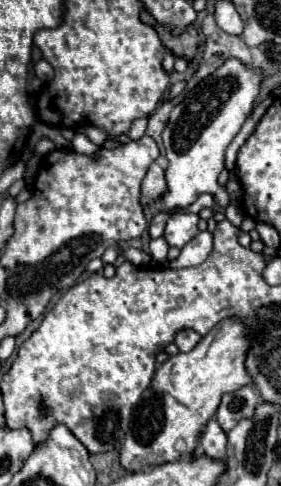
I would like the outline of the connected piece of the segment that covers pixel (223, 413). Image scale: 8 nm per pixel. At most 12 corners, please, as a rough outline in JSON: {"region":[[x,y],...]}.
{"region":[[251,386],[225,394],[217,422],[229,432],[253,418],[259,396]]}

